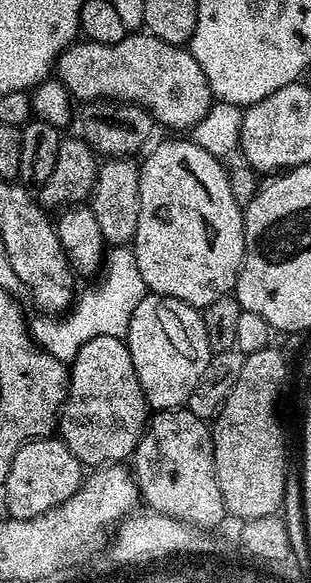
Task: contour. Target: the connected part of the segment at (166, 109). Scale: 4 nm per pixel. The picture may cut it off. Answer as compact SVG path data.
M132 31L118 43L107 45L87 39L77 40L58 58L58 77L64 82L73 98L91 103L97 99L115 99L121 103L139 105L147 109L157 122L172 129L191 130L207 115L214 104L212 88L198 63L187 48L171 45L147 31Z

